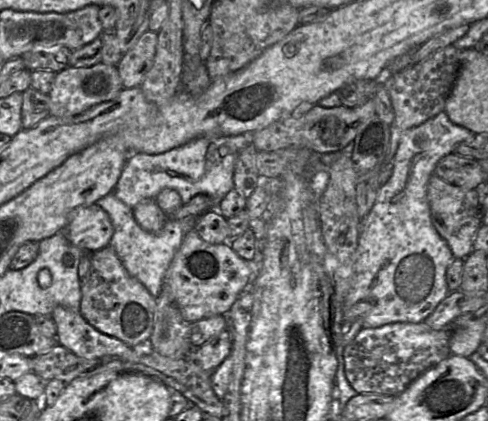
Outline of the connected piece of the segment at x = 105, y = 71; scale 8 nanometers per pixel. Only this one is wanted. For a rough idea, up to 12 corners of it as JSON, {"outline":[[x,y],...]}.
{"outline":[[100,62],[56,74],[50,116],[66,118],[114,100],[117,66]]}

